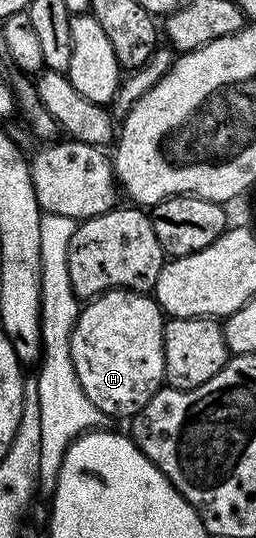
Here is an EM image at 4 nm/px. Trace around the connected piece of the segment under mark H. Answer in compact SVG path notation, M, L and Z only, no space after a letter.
M113 290L103 292L85 303L80 309L80 317L70 338L70 358L74 362L74 374L78 374L78 382L82 382L82 390L86 390L86 398L98 406L105 417L125 416L131 418L150 402L155 392L159 392L164 384L164 321L165 313L151 295L143 292Z

